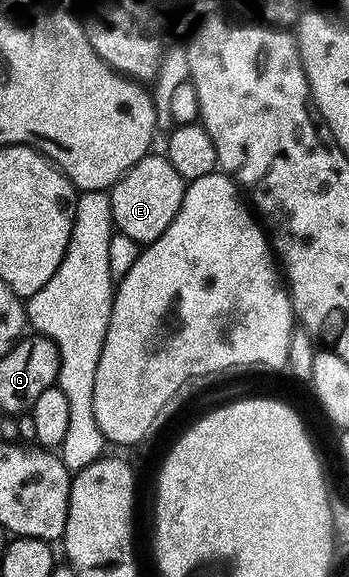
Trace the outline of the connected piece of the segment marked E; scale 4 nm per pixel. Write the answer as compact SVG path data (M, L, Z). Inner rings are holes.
M161 153L145 154L108 191L115 231L139 244L155 242L166 231L168 224L176 220L186 187L187 183Z

